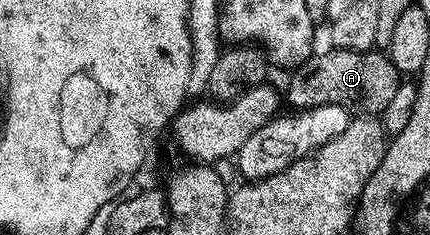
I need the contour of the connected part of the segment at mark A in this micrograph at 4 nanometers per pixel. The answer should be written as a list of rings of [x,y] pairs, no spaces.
[[[350,49],[327,51],[311,57],[292,72],[289,86],[283,89],[283,97],[290,110],[338,105],[357,115],[377,115],[384,111],[402,82],[399,70],[388,56],[375,49],[361,53]]]

